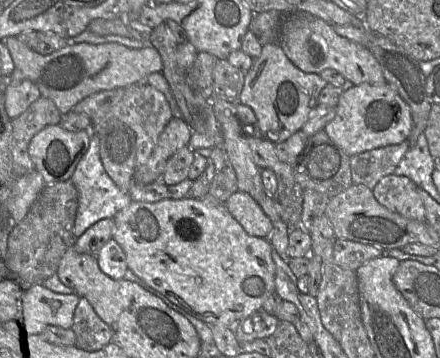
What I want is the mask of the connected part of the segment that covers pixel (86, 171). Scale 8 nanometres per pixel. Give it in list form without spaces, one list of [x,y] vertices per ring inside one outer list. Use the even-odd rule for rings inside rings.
[[[93,133],[90,137],[90,144],[87,152],[78,163],[71,181],[78,191],[78,210],[74,223],[73,234],[79,238],[96,222],[114,218],[121,209],[125,208],[131,201],[128,191],[121,190],[106,172],[99,153],[100,139]]]

